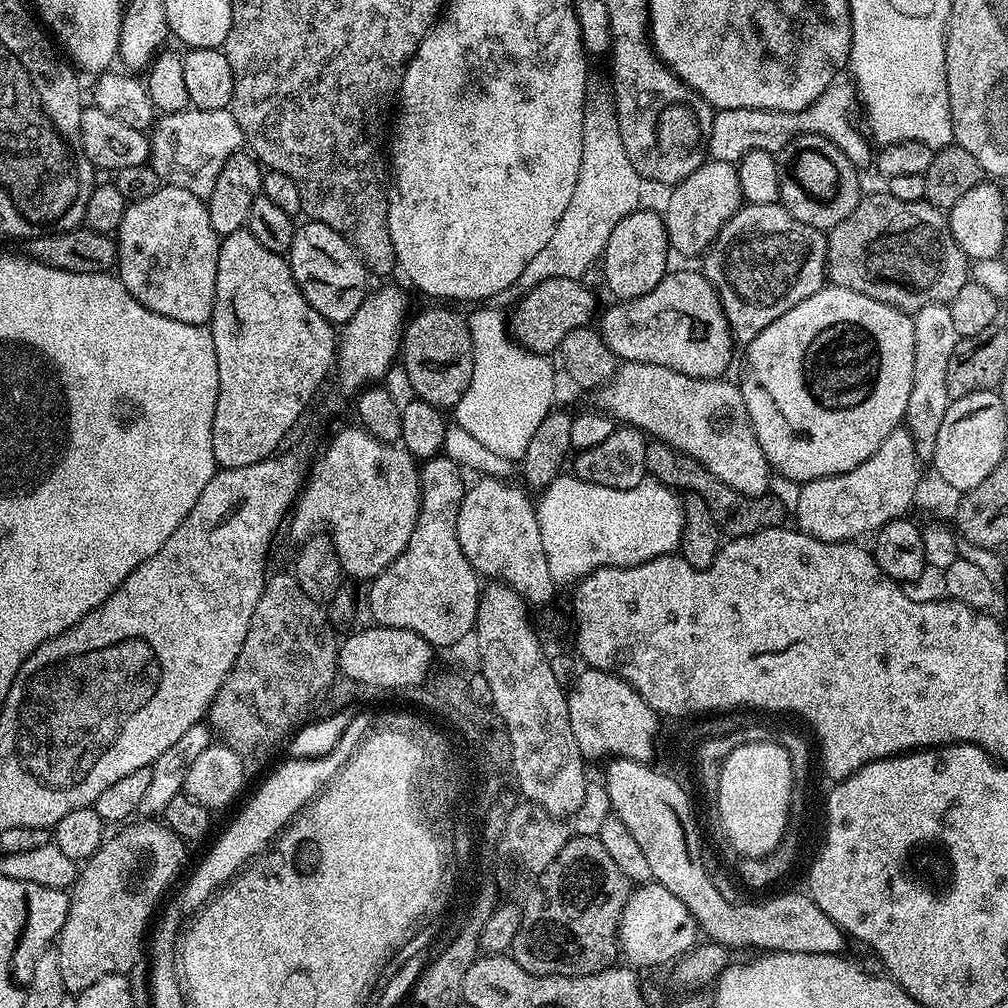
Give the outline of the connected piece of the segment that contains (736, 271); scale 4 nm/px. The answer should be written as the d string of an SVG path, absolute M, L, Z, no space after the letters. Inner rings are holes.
M745 203L730 219L726 226L714 238L708 251L703 253L702 271L704 277L714 286L714 290L726 314L726 322L730 326L733 337L741 340L741 345L748 345L759 332L766 330L774 318L782 318L786 310L798 306L810 294L819 288L825 287L826 273L826 246L827 235L814 226L806 226L806 222L798 222L794 214L790 214L784 205L775 204L750 204Z

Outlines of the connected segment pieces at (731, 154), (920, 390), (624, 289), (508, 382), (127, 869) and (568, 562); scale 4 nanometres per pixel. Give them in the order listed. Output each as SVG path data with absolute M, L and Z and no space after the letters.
M833 82L809 108L800 112L775 112L761 108L721 108L713 111L707 155L718 162L736 164L750 154L750 150L766 150L775 154L781 152L795 136L818 134L834 142L834 146L838 146L838 150L842 150L842 154L846 154L857 169L864 170L867 164L869 167L873 163L874 148L858 119L855 87L848 82L840 83Z
M948 304L922 306L912 316L912 325L914 378L910 386L910 402L906 406L903 423L914 438L917 457L930 458L938 442L938 426L942 426L942 418L946 418L946 410L950 403L946 390L946 362L950 362L950 354L954 354L958 337L954 330L954 322L950 318Z
M647 210L632 212L618 222L604 248L602 263L606 274L607 291L612 291L616 295L615 299L620 302L633 300L642 294L650 294L650 290L654 290L654 286L658 286L658 282L662 282L662 278L670 271L668 256L670 257L670 245L663 215Z
M480 306L473 316L467 317L470 338L472 339L472 353L474 354L474 374L470 378L470 386L466 394L456 404L454 422L462 426L471 437L482 446L487 446L498 458L506 458L513 462L523 461L526 446L530 446L530 438L534 438L534 430L542 426L542 418L553 411L552 399L556 396L556 372L547 355L530 352L521 348L510 335L510 324L505 313L499 308Z
M140 818L132 823L124 826L129 828L121 827L117 836L109 835L99 850L77 871L76 883L70 889L66 922L54 944L62 969L65 993L79 994L86 990L86 986L94 986L98 978L122 976L130 971L134 962L141 959L140 939L152 915L153 920L157 915L164 891L171 886L172 879L179 874L184 864L185 841L174 834L174 830L170 830L167 824L156 818Z
M561 474L554 482L543 485L540 500L535 501L538 530L542 534L544 561L557 586L575 585L599 568L632 568L647 560L675 553L680 546L684 522L684 504L673 489L656 478L645 478L630 490L610 486L594 486L582 482L575 474Z

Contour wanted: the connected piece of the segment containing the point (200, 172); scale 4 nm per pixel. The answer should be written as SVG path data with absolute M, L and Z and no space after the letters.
M189 107L183 112L170 112L155 121L150 132L150 163L165 185L206 198L222 174L222 166L235 152L241 151L244 135L228 108L202 110Z

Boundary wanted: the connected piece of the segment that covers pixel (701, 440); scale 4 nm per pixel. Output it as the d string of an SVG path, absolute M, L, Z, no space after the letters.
M624 362L617 367L612 379L599 389L595 396L600 403L597 404L599 411L608 413L621 425L640 429L653 441L661 440L662 443L669 444L676 452L685 452L690 459L700 463L697 465L703 471L714 474L714 478L726 482L726 486L738 490L738 494L763 496L768 492L770 477L768 459L766 454L762 454L762 446L758 446L758 438L754 434L750 414L746 414L740 389L735 383L731 384L728 378L703 380L678 374L666 366Z

